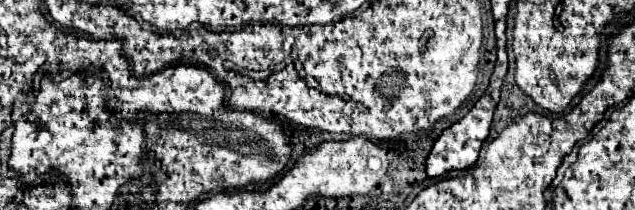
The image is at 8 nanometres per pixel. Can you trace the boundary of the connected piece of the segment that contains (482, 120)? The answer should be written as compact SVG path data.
M498 52L498 60L496 60L496 72L492 74L494 78L498 78L496 82L490 82L484 96L474 104L474 108L462 118L458 120L456 124L452 124L450 128L446 128L440 138L434 142L428 158L426 158L426 174L430 178L436 178L436 176L442 176L450 170L464 170L464 168L470 168L476 160L478 160L478 152L480 152L480 146L482 142L486 140L488 136L488 130L490 130L490 124L492 124L492 114L496 110L496 104L498 104L498 96L500 96L500 78L504 76L504 70L508 70L508 56L504 52Z

